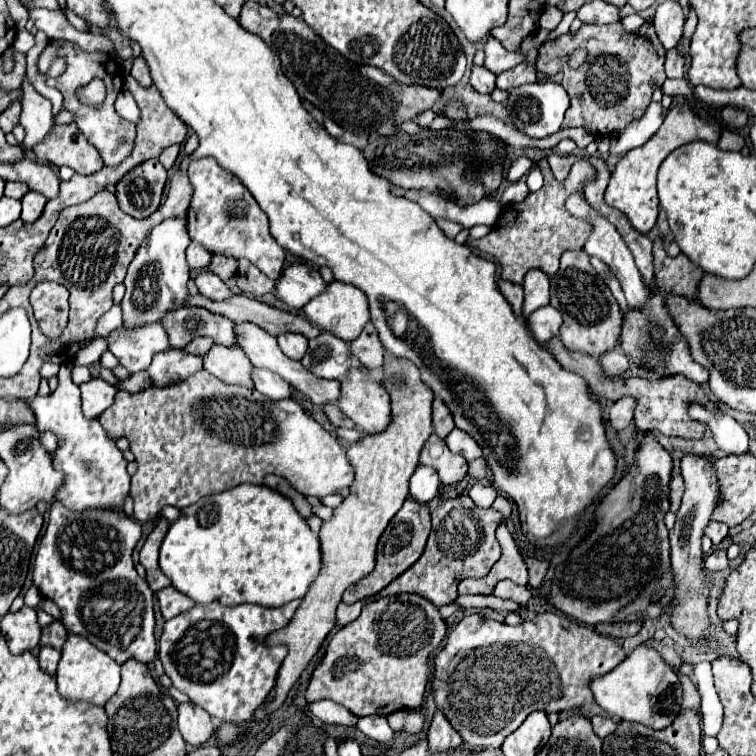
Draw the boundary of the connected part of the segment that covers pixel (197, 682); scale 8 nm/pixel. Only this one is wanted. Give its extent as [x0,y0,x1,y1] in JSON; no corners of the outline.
[158,600,300,722]

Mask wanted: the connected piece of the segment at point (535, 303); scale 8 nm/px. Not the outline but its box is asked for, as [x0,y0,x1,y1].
[522,270,550,318]

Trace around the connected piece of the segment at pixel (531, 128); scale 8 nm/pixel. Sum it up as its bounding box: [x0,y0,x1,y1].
[508,82,570,138]

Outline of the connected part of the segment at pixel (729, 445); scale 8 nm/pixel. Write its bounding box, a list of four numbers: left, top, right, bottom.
[688,402,748,456]

